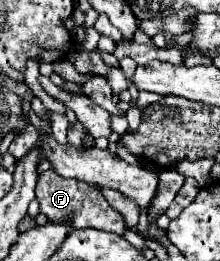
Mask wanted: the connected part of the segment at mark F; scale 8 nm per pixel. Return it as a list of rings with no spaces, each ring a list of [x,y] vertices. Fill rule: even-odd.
[[[54,169],[40,173],[36,185],[36,199],[40,203],[40,213],[44,213],[48,221],[66,223],[72,229],[88,229],[88,227],[102,229],[116,235],[122,235],[126,229],[122,215],[110,207],[110,203],[104,199],[104,195],[96,185],[88,185],[84,181],[80,183],[76,179],[64,179]]]

